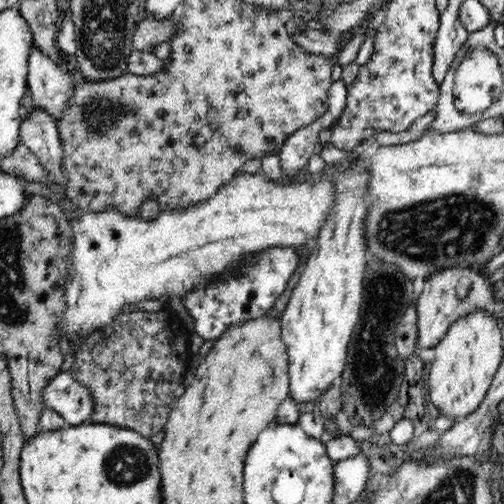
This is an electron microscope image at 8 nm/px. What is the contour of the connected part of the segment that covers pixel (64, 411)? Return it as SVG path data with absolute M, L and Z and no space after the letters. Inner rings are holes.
M70 371L60 372L48 380L41 392L40 402L44 409L53 410L73 426L88 422L93 411L88 389L76 382Z

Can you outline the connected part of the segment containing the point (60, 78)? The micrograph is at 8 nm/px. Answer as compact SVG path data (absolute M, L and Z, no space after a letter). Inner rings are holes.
M36 42L31 44L27 67L28 93L34 104L50 112L56 120L62 118L68 98L72 98L70 94L74 92L74 79L68 77Z

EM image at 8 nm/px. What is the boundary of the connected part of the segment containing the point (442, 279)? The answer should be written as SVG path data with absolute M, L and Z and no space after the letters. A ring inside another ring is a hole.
M446 268L425 280L417 307L417 348L434 348L444 338L448 327L460 316L478 307L492 311L498 320L502 318L502 303L490 290L489 283L470 268Z

